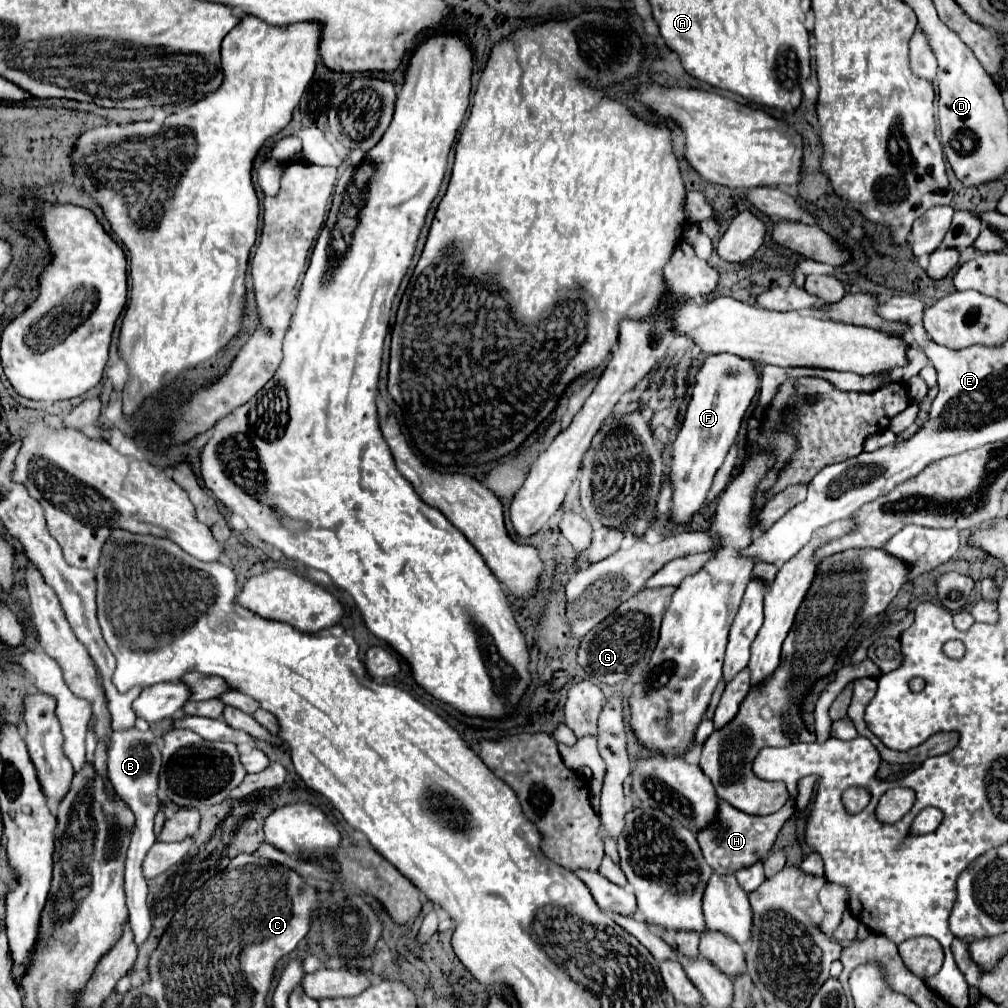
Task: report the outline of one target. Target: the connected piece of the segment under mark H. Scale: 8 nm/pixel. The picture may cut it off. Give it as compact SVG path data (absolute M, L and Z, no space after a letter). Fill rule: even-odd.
M789 796L789 800L783 804L783 808L779 812L775 812L771 816L761 816L761 818L745 814L745 812L721 802L717 822L711 828L699 832L699 836L697 836L697 842L705 856L705 862L709 862L709 866L713 868L715 874L735 874L737 870L763 860L773 850L779 830L783 828L787 818L793 816L793 812L795 812L793 796ZM723 862L729 862L729 866L725 866Z

